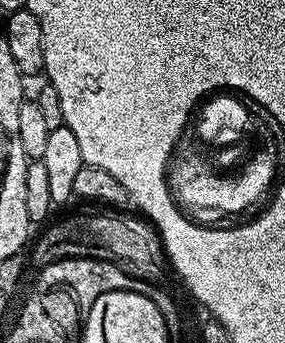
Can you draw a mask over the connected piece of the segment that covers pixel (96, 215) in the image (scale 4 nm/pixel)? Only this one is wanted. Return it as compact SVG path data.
M89 210L93 212L77 212L74 216L65 216L62 220L54 219L52 223L44 229L45 233L36 240L32 245L33 258L31 260L37 263L37 266L54 264L56 260L64 260L70 256L73 258L92 258L94 260L106 260L115 266L119 266L119 270L123 270L123 274L134 276L140 280L148 280L152 282L160 281L160 276L164 274L165 268L167 272L167 257L165 254L165 246L161 242L161 233L153 227L148 219L142 218L140 215L128 216L125 210Z

